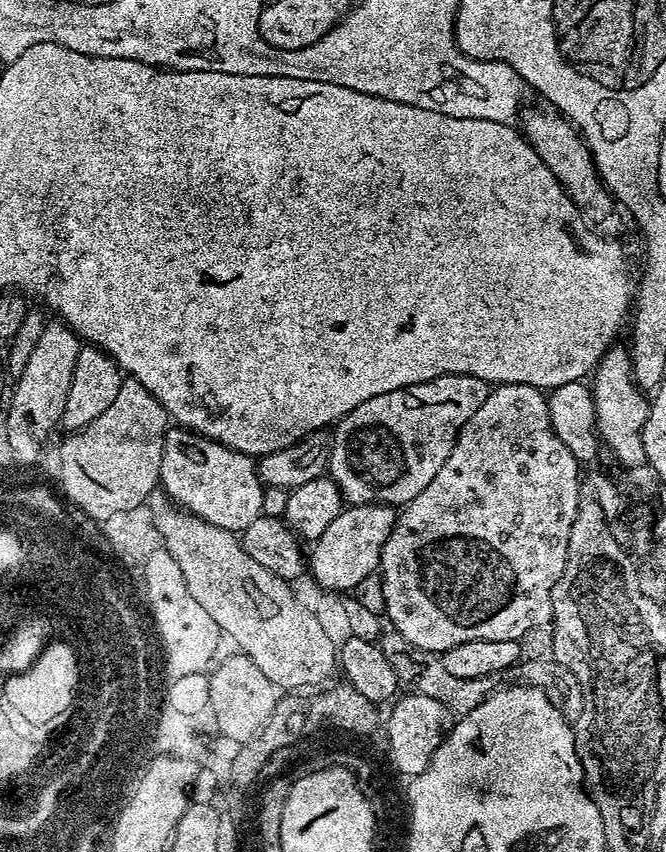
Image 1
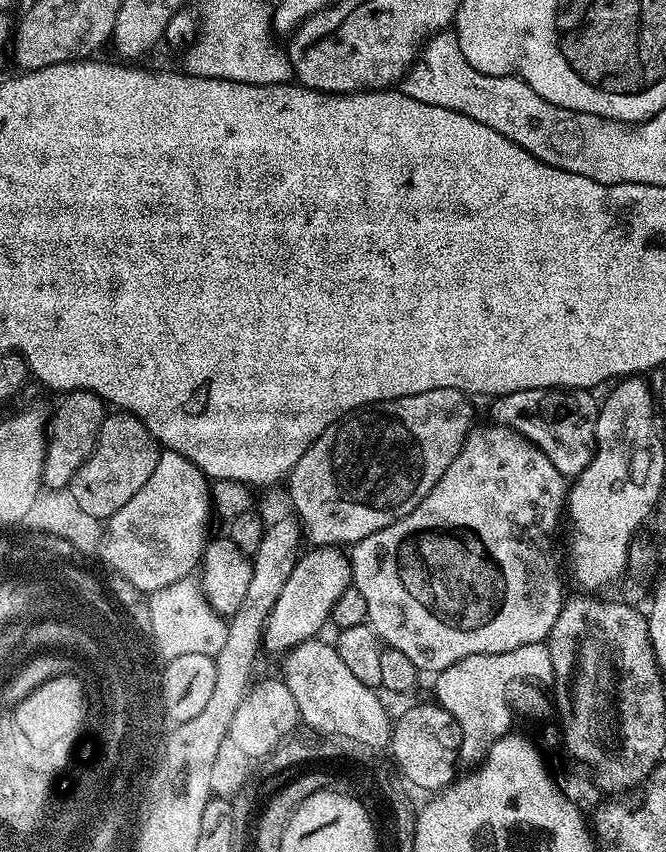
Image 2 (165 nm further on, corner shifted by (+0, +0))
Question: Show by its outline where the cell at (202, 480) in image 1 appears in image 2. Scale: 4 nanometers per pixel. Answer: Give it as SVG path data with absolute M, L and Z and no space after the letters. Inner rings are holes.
M165 451L146 485L122 506L122 510L109 517L106 524L108 540L102 548L102 556L111 571L128 580L141 593L151 594L189 579L199 569L210 543L208 523L211 520L214 520L214 509L209 477L176 452Z

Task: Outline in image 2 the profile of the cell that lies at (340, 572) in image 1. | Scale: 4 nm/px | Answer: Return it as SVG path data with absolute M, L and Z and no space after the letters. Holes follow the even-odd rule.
M316 546L311 550L313 552L305 551L299 557L293 573L286 581L286 587L269 614L264 627L262 648L265 653L287 654L303 640L319 637L320 627L329 623L338 598L342 598L344 591L353 587L351 559L345 553L343 556L339 547Z

